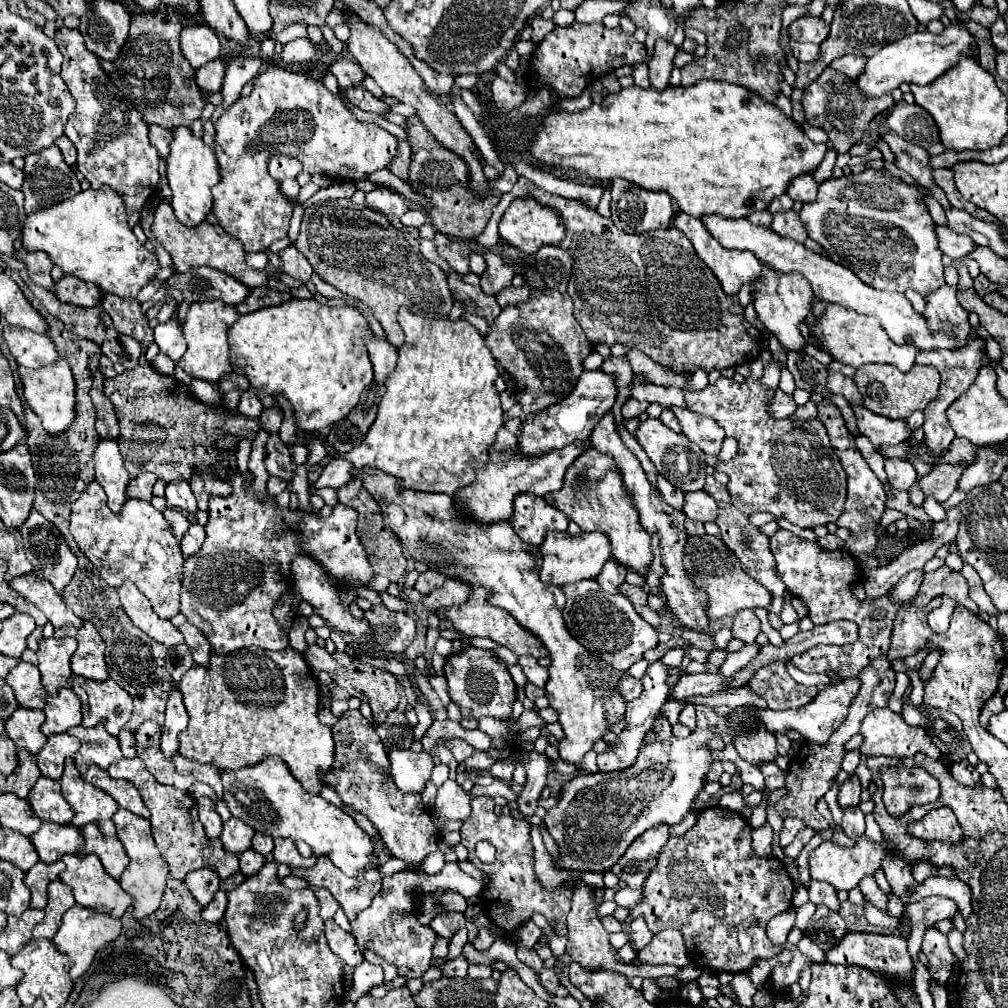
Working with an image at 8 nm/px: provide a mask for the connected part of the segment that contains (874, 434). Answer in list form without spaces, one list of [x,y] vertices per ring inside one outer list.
[[[853,406],[853,412],[859,432],[871,440],[875,450],[881,450],[881,446],[897,446],[913,438],[913,432],[907,428],[905,420],[889,420],[885,416],[877,416],[865,406]]]

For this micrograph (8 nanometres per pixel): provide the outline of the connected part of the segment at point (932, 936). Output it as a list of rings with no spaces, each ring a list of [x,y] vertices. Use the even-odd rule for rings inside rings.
[[[929,928],[925,932],[925,940],[923,940],[923,948],[921,948],[929,960],[929,974],[931,974],[931,982],[945,986],[947,978],[951,976],[951,968],[955,962],[955,956],[947,944],[947,936],[937,932],[935,928]]]

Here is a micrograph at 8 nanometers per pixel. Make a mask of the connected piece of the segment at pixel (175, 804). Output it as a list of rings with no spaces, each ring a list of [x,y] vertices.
[[[123,758],[115,764],[109,766],[109,774],[113,778],[121,778],[121,780],[129,780],[141,794],[145,806],[151,812],[151,828],[153,828],[153,838],[157,844],[157,850],[161,852],[161,856],[165,858],[167,866],[169,866],[169,874],[173,878],[183,880],[189,872],[197,870],[197,868],[211,868],[217,872],[217,876],[221,880],[233,876],[239,870],[239,858],[231,852],[227,852],[219,840],[209,840],[205,838],[205,830],[203,824],[199,822],[197,816],[197,808],[195,808],[195,800],[181,790],[169,788],[169,786],[161,786],[143,766],[143,762],[139,758]]]

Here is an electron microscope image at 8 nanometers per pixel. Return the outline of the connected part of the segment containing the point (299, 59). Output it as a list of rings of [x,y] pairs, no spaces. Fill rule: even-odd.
[[[309,38],[293,40],[287,46],[283,46],[283,50],[279,54],[279,60],[283,64],[287,64],[287,66],[315,62],[315,46],[313,46],[313,42]]]

